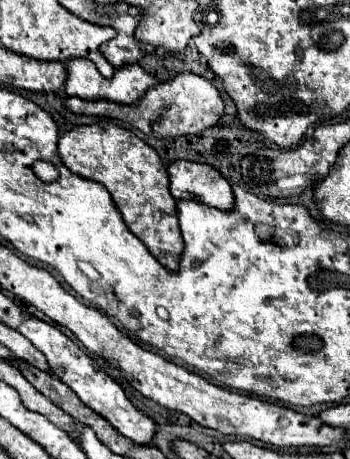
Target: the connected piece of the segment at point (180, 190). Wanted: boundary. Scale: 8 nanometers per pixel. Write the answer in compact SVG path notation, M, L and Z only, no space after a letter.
M177 160L169 166L169 180L175 200L195 200L225 212L235 208L231 184L207 164Z

